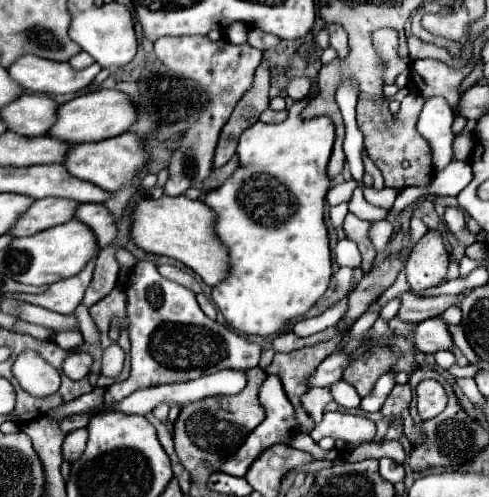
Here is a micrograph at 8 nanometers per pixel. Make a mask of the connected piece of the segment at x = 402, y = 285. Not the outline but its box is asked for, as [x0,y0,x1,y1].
[376,266,410,309]

